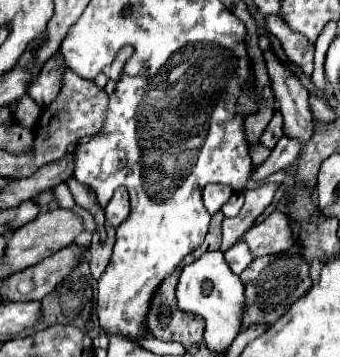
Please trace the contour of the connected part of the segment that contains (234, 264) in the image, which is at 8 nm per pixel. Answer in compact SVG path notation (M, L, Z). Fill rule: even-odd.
M239 240L233 248L229 248L229 250L225 252L225 260L227 260L227 264L233 268L233 272L241 274L241 272L251 264L253 254L251 254L249 246L247 246L243 240Z

